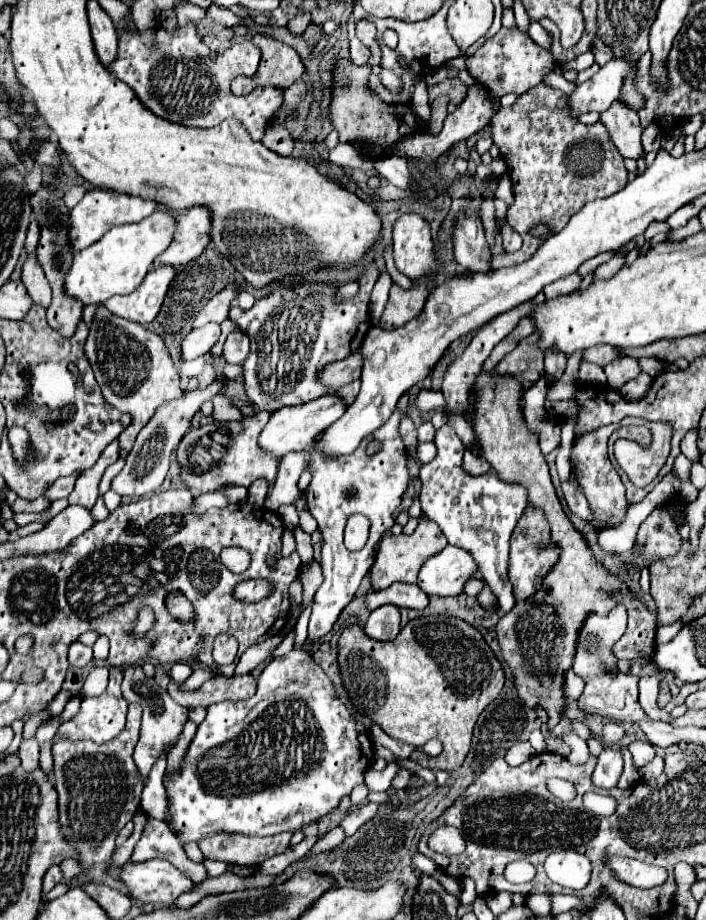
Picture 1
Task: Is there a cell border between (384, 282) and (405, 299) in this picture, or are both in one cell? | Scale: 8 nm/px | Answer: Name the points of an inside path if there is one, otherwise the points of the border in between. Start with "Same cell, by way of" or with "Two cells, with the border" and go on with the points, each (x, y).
Two cells, with the border (378, 327), (378, 320), (380, 320), (384, 308), (386, 308), (390, 296), (390, 288), (392, 288), (394, 283)

